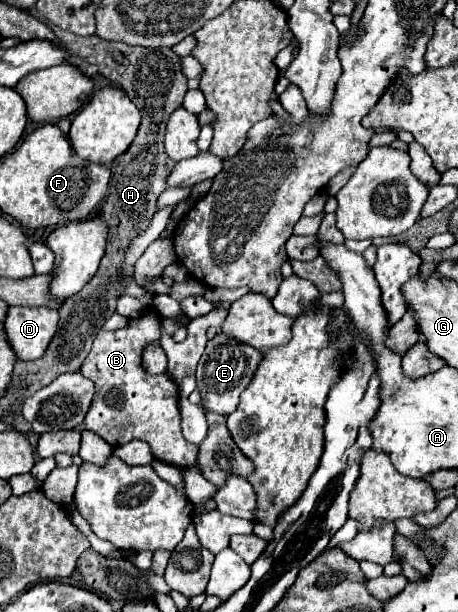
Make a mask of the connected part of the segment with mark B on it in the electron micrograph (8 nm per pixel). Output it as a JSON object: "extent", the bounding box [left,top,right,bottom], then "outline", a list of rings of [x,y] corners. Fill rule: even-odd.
{"extent":[80,310,198,468],"outline":[[[154,310],[122,330],[98,332],[94,346],[84,360],[80,372],[96,384],[96,398],[86,414],[82,430],[90,430],[104,438],[112,446],[122,446],[132,440],[146,440],[152,456],[178,468],[190,468],[196,464],[198,446],[184,440],[180,428],[178,384],[168,374],[152,376],[142,368],[142,348],[160,340],[160,318]]]}

